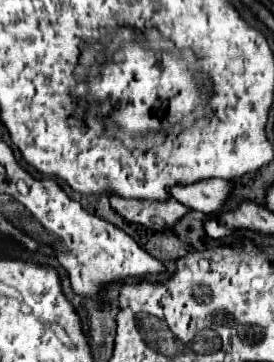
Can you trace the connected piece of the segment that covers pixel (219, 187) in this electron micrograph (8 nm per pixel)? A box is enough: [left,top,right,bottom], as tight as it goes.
[170,178,234,214]

